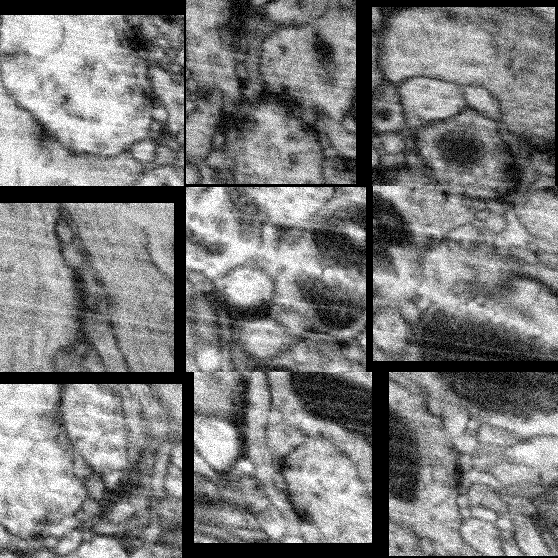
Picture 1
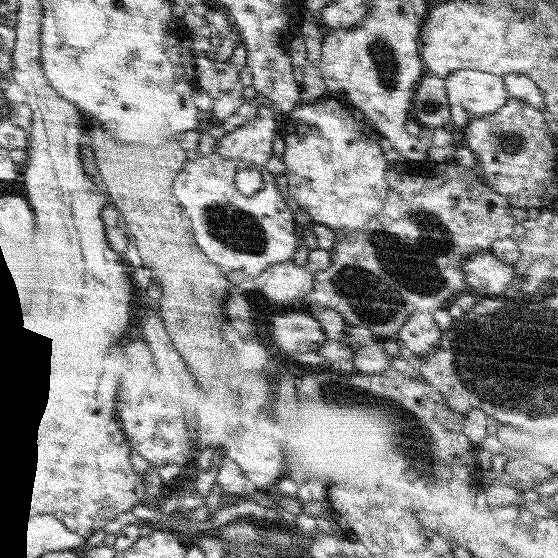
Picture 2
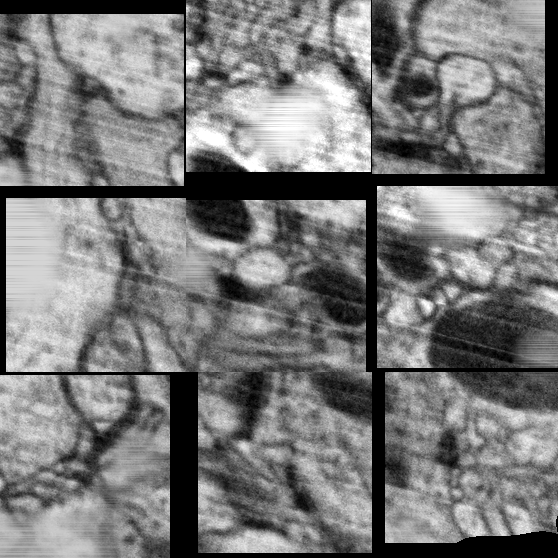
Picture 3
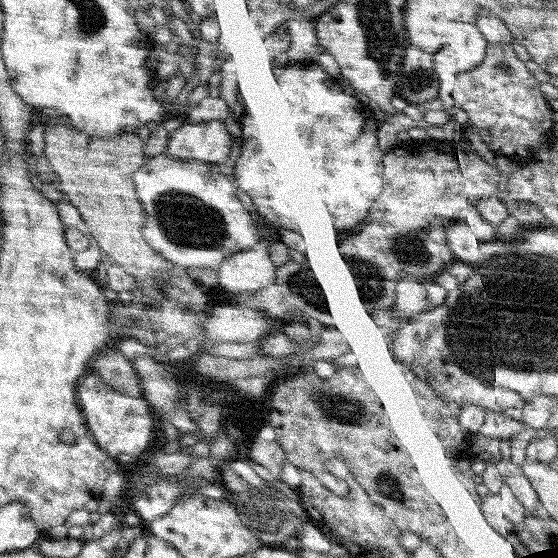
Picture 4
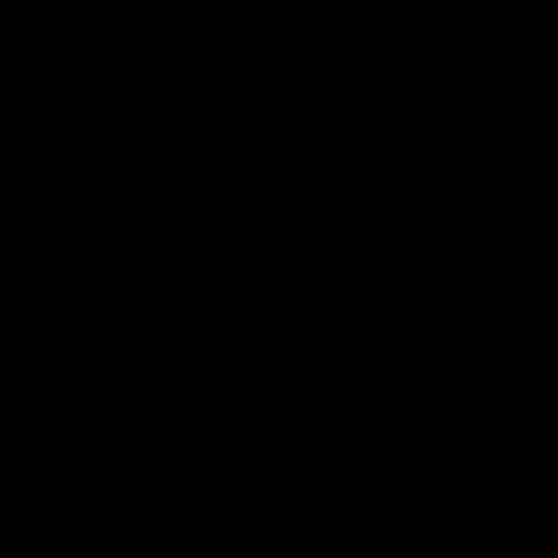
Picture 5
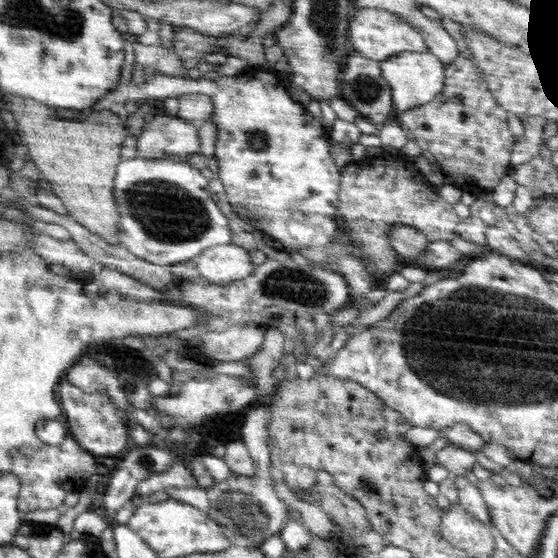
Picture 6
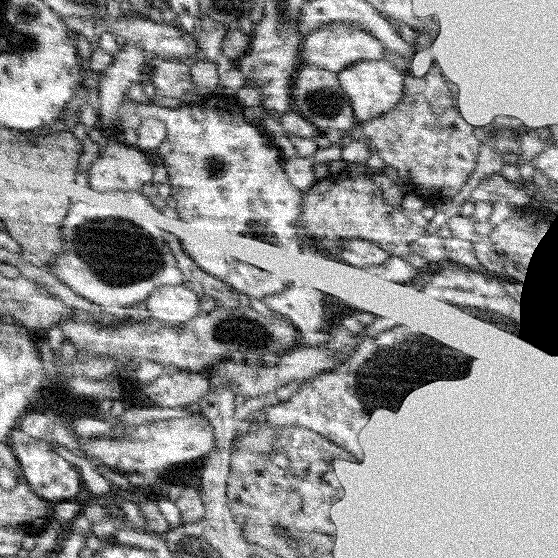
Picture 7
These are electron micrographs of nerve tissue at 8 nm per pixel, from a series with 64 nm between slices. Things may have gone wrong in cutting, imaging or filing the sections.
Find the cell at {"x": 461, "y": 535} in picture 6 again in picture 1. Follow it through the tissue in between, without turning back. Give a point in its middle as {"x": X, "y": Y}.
{"x": 484, "y": 537}

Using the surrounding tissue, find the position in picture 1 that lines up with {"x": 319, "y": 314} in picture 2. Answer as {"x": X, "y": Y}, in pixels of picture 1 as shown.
{"x": 277, "y": 318}

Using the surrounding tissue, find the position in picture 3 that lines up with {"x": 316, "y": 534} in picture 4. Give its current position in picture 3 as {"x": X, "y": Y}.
{"x": 305, "y": 519}

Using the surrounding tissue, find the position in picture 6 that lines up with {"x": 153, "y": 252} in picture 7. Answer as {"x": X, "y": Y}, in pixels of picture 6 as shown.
{"x": 199, "y": 214}

